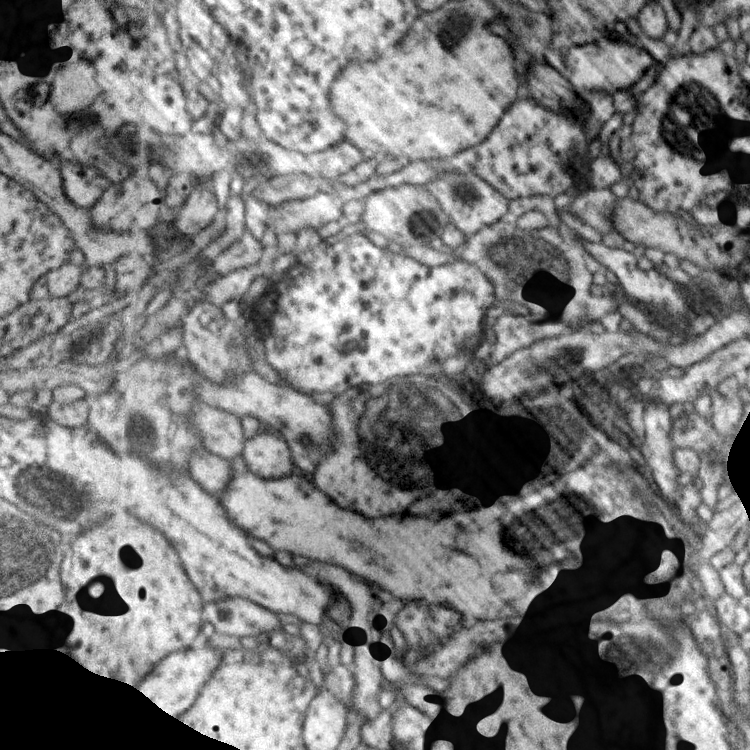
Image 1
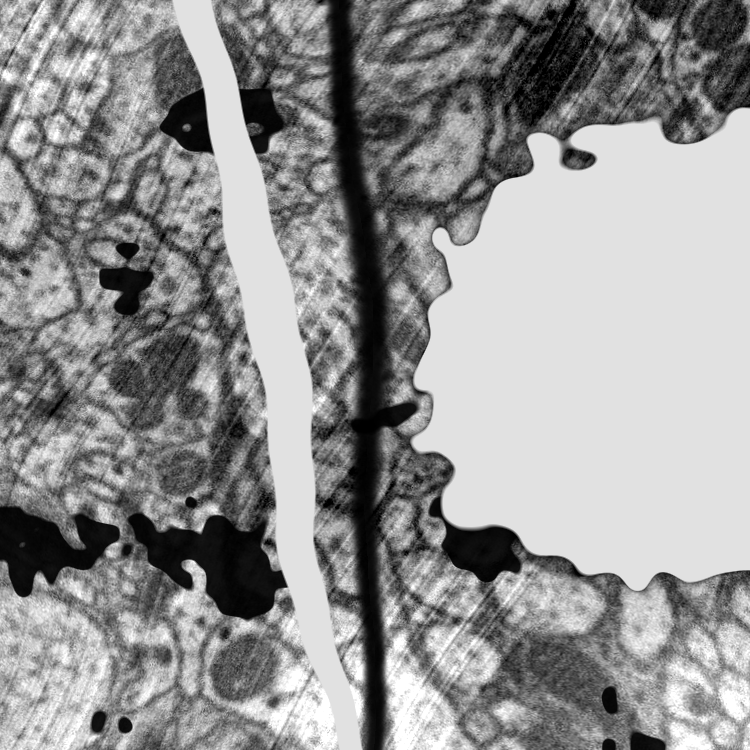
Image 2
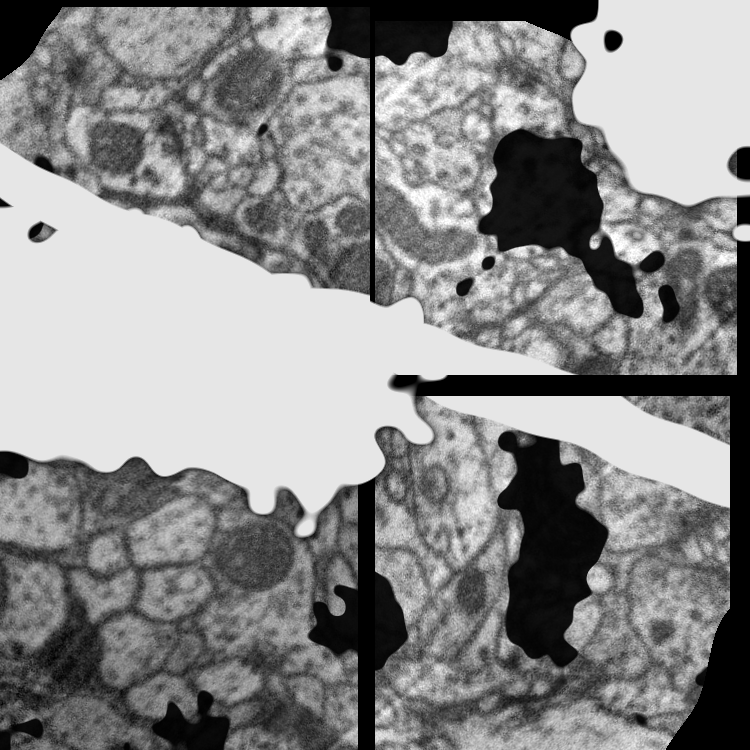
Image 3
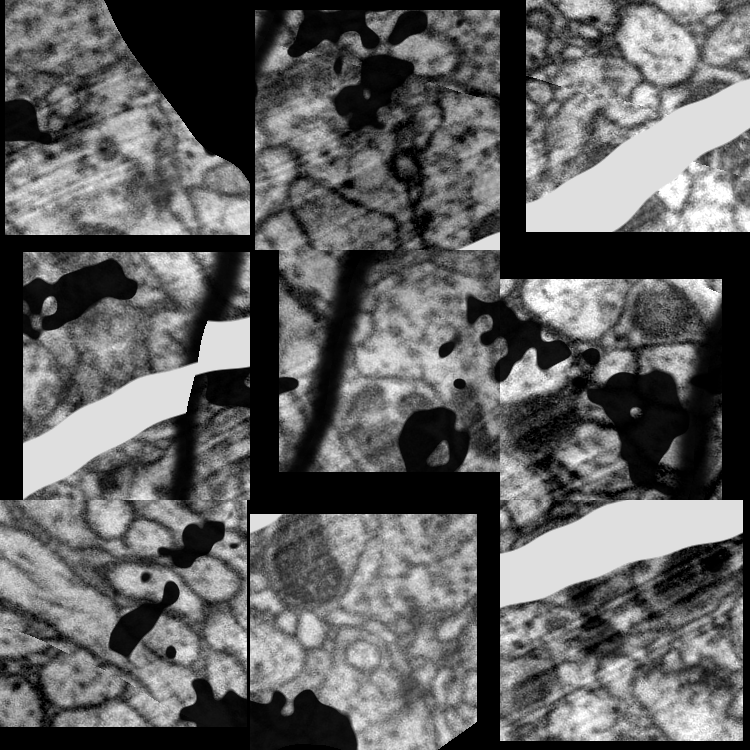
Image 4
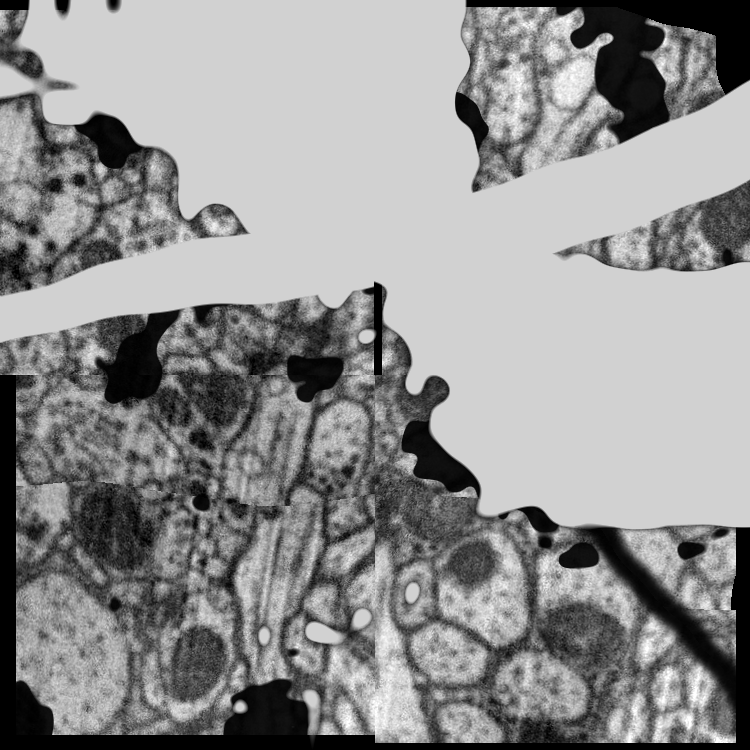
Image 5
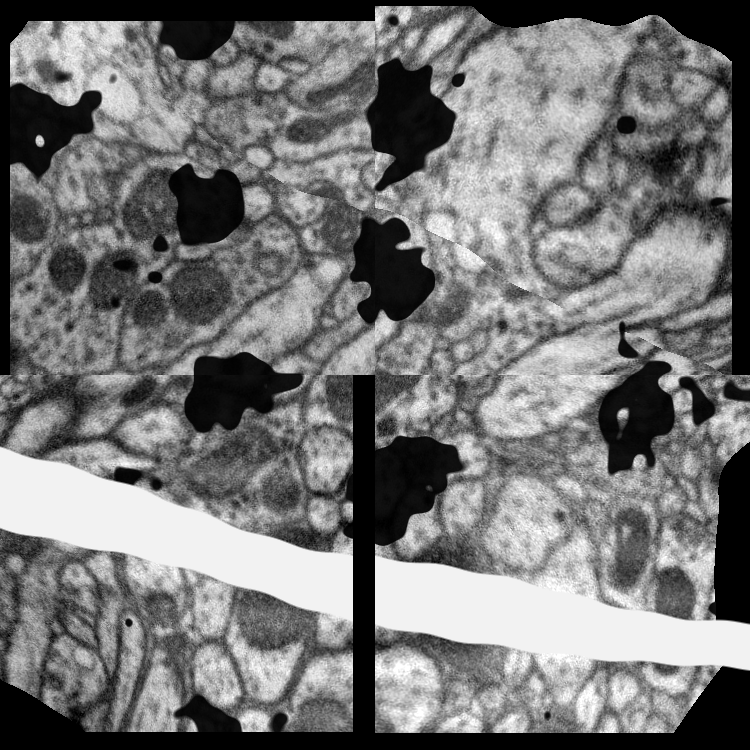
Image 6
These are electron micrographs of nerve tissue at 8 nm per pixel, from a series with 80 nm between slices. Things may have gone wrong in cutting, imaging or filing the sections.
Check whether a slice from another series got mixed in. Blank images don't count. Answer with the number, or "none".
1

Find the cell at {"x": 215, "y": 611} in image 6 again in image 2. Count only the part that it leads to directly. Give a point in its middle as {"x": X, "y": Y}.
{"x": 397, "y": 518}

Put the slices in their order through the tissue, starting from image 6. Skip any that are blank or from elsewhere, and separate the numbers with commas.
6, 5, 3, 4, 2

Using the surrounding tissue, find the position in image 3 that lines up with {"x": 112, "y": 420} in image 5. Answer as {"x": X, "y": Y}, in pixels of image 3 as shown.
{"x": 336, "y": 156}

